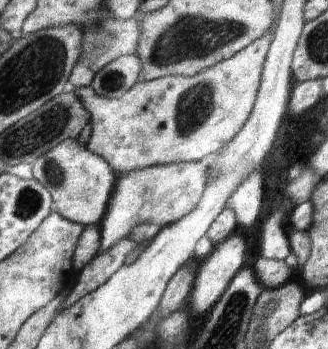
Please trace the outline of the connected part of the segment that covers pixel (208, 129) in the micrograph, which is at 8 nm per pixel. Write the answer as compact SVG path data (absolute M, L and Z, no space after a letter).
M273 26L266 36L260 37L260 40L252 43L251 46L244 47L244 50L233 57L216 63L211 69L200 71L194 76L167 76L158 80L142 79L131 93L122 98L99 95L93 87L77 90L93 116L93 134L88 147L92 152L104 157L118 176L160 164L211 159L243 130L248 119L251 118L262 82L263 67L266 65L274 35Z

